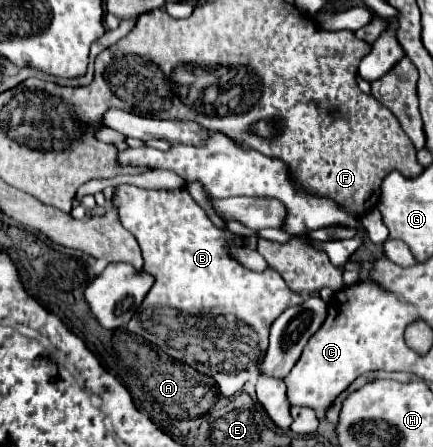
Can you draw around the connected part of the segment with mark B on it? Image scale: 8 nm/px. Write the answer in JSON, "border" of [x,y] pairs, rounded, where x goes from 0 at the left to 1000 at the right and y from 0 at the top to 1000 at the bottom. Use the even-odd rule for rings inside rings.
{"border":[[[275,414],[266,423],[266,459],[275,468],[275,490],[289,512],[298,512],[330,562],[339,611],[358,620],[358,638],[330,669],[316,705],[298,718],[293,736],[335,754],[339,763],[381,781],[386,794],[427,808],[432,817],[487,839],[520,888],[543,884],[584,839],[598,834],[603,803],[617,785],[621,732],[667,682],[691,682],[700,664],[677,655],[654,638],[649,615],[635,602],[612,602],[607,611],[575,606],[543,575],[529,570],[524,548],[561,548],[561,530],[533,521],[529,512],[506,512],[483,499],[473,503],[473,472],[446,450],[427,418],[418,423],[321,423],[307,414]],[[543,714],[584,732],[584,740],[543,740]]]}

